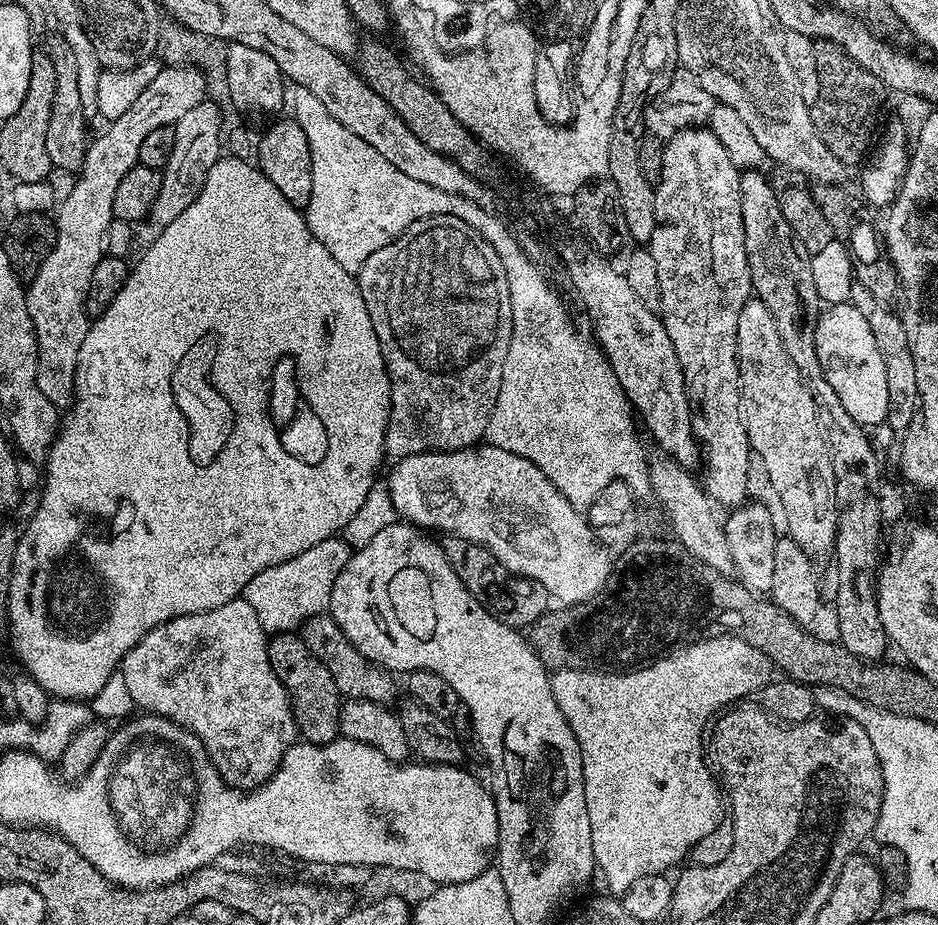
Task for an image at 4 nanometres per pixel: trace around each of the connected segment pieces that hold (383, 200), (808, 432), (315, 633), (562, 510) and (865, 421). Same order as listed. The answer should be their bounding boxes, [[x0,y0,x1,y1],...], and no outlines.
[[290,87,412,273],[736,298,836,558],[302,615,396,706],[386,442,610,605],[816,302,888,426]]

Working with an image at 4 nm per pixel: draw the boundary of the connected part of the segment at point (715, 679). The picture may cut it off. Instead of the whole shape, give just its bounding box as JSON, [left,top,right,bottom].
[551,634,774,894]

